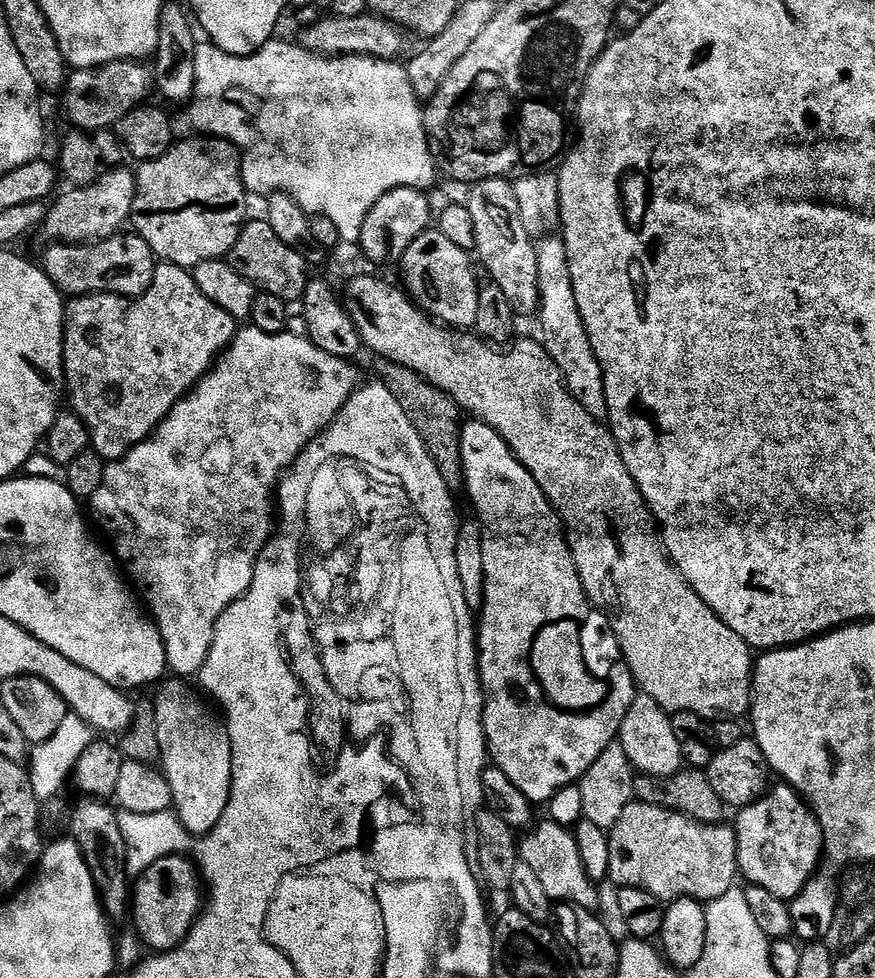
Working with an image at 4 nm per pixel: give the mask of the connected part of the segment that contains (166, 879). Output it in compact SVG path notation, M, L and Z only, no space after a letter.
M184 854L164 856L135 877L132 916L136 919L137 934L152 947L153 953L171 952L184 943L202 915L200 888L202 877L195 863Z

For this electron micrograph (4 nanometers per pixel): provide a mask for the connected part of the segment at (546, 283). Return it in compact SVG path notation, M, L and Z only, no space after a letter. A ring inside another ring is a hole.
M546 238L541 241L536 253L538 258L538 286L540 287L540 332L544 349L554 358L570 394L593 418L607 421L606 390L602 366L590 346L578 302L574 298L574 282L570 278L570 262L563 239Z

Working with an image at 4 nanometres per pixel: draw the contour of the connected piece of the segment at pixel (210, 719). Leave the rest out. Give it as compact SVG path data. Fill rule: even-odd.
M168 678L159 685L154 731L160 747L158 764L170 782L179 827L203 838L218 826L232 793L232 739L227 723L217 713L216 717L208 709L209 701L188 684L180 678Z

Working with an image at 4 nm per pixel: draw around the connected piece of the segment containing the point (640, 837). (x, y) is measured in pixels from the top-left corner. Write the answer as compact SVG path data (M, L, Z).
M629 802L610 830L608 880L620 888L641 888L662 902L722 898L738 880L736 830L727 823L700 824L671 808Z

